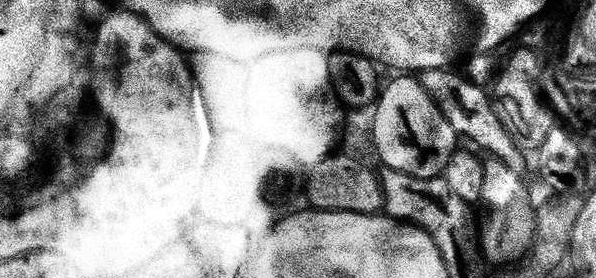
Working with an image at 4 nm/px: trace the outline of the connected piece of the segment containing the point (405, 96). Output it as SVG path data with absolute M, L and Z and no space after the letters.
M395 76L391 83L384 85L379 91L379 97L373 103L375 115L373 116L373 144L374 153L379 154L382 165L388 170L409 172L413 176L434 178L442 175L443 166L449 156L457 148L457 135L449 120L437 108L437 104L425 92L425 88L415 76Z

